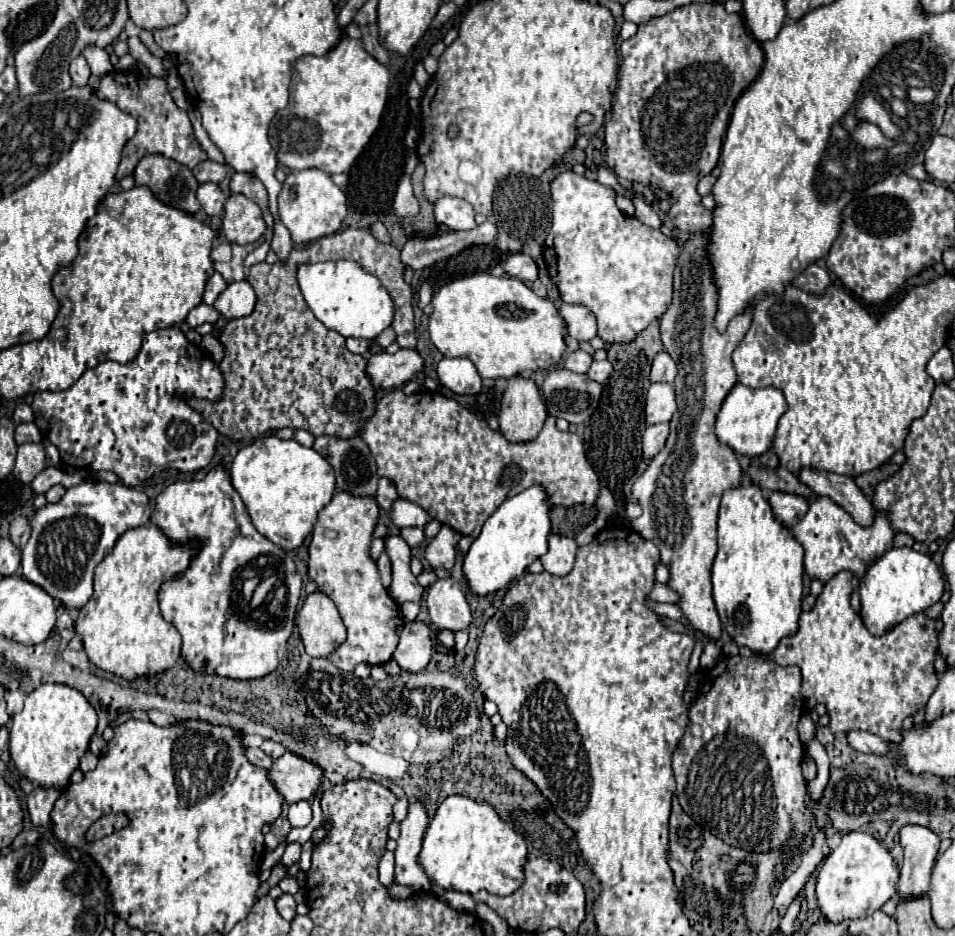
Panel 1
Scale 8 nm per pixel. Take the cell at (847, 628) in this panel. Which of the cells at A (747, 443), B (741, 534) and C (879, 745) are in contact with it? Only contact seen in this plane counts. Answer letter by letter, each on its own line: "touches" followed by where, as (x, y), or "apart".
A: apart
B: touches (788, 634)
C: touches (870, 733)

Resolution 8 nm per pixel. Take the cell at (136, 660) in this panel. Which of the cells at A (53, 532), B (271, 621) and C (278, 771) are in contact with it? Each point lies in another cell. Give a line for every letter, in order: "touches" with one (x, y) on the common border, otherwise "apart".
A: touches (104, 557)
B: touches (159, 601)
C: apart

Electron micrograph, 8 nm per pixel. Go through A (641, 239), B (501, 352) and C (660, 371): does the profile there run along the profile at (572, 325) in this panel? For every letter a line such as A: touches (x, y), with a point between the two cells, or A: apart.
A: touches (588, 309)
B: touches (562, 319)
C: apart

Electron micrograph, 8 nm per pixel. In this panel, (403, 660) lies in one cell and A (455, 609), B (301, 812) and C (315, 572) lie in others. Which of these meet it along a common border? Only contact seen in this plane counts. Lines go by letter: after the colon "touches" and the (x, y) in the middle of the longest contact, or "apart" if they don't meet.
A: touches (442, 628)
B: apart
C: touches (398, 641)

